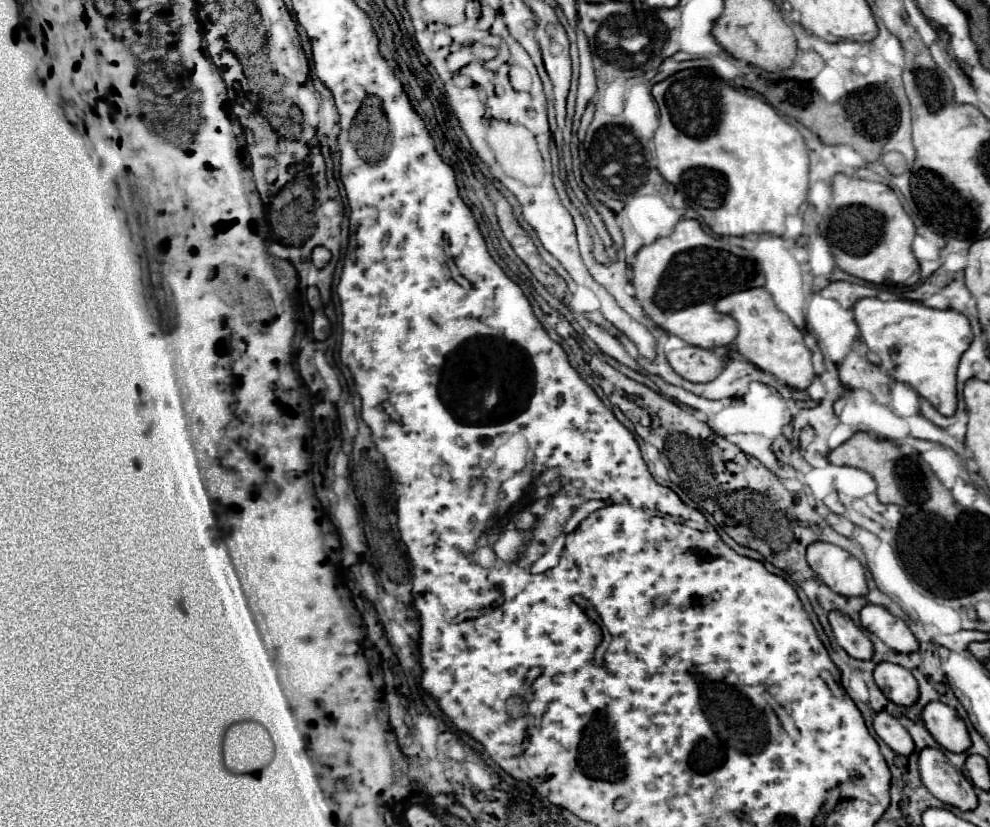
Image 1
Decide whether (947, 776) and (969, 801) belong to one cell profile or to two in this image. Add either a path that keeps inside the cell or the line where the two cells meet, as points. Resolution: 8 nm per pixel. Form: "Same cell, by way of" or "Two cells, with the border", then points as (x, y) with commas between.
Same cell, by way of (964, 803)

